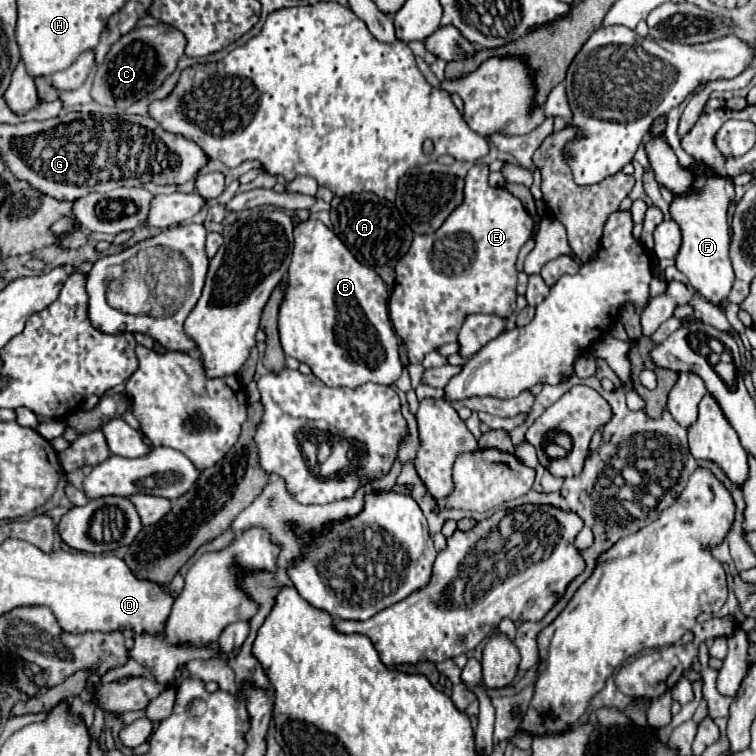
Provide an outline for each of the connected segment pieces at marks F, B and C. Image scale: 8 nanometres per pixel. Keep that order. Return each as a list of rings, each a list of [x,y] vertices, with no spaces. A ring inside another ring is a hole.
[[[696,174],[694,190],[684,196],[674,196],[670,204],[670,214],[678,222],[682,230],[682,248],[676,256],[676,268],[688,278],[688,282],[698,290],[706,300],[720,308],[720,304],[728,298],[728,292],[734,284],[732,262],[728,256],[730,232],[726,210],[734,200],[734,184],[730,178],[722,176],[706,176]]]
[[[306,220],[294,228],[294,252],[288,268],[288,286],[278,316],[280,342],[286,356],[308,364],[326,386],[356,388],[366,382],[394,384],[402,374],[398,358],[398,336],[388,316],[388,288],[382,278],[362,266],[342,240],[320,220]]]
[[[168,24],[144,26],[124,34],[110,48],[104,62],[96,70],[90,92],[92,98],[104,106],[128,108],[132,102],[154,92],[166,80],[166,76],[170,76],[176,70],[176,62],[184,54],[184,46],[186,46],[184,34]]]

